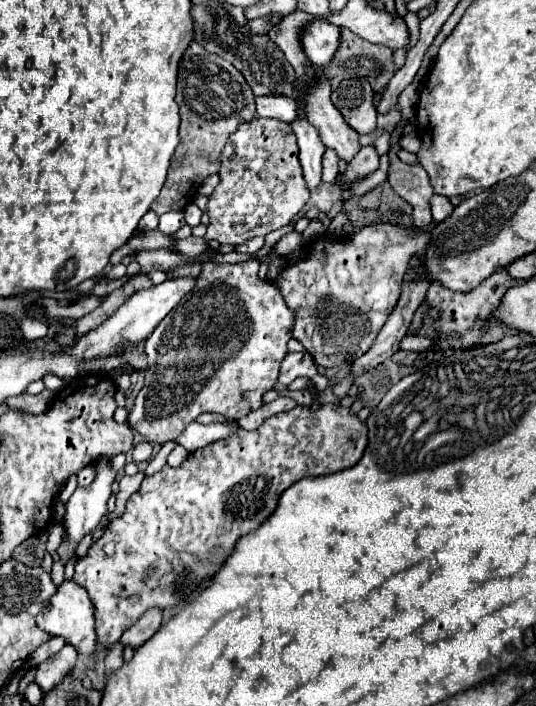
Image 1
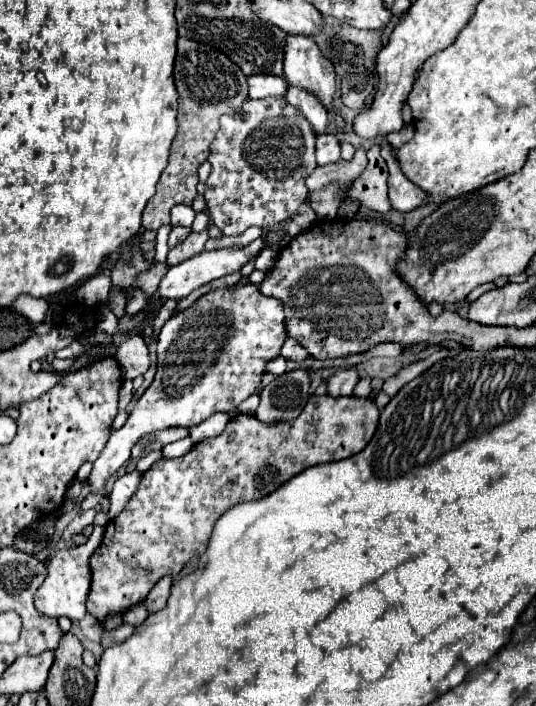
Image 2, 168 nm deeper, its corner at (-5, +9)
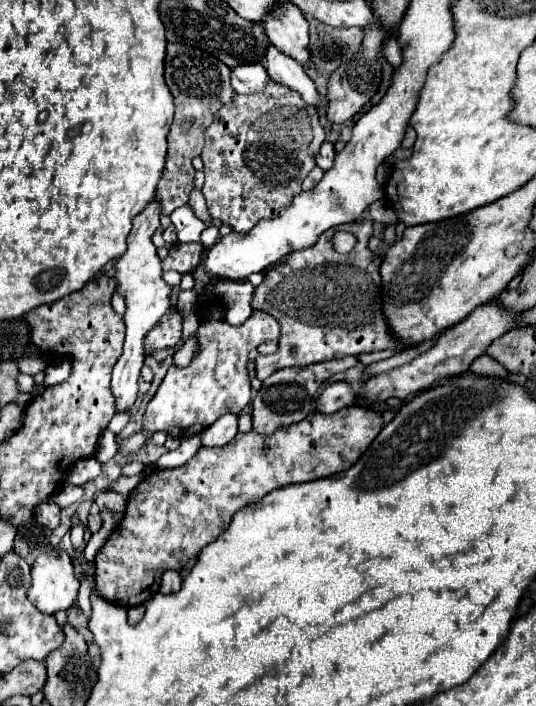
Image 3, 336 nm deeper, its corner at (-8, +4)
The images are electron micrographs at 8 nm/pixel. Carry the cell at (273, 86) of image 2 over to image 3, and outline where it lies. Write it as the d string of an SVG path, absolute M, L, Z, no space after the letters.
M245 64L231 68L231 86L237 94L257 94L263 92L269 76L263 64Z

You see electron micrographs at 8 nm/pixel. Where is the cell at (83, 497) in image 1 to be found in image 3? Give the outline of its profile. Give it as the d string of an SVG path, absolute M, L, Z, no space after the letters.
M253 312L251 318L237 328L229 326L227 322L201 322L199 340L201 352L191 360L187 368L171 366L157 394L147 404L143 432L127 440L119 440L119 448L125 454L139 450L143 442L155 432L165 432L173 438L189 438L209 428L217 418L227 412L239 414L251 400L249 374L245 374L249 352L267 340L277 342L279 324L273 316L265 312Z

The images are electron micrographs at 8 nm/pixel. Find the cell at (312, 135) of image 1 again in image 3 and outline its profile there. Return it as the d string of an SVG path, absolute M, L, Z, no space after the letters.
M271 44L269 50L267 50L267 54L265 54L265 62L263 64L265 64L265 70L267 70L267 74L269 74L271 80L275 80L275 82L279 82L283 86L293 88L311 106L319 104L313 80L305 74L303 66L297 66L297 62L291 56L283 54L279 48L275 48Z

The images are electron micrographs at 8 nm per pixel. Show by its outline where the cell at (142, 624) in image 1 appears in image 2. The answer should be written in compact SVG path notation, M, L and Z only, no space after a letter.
M162 577L154 589L150 591L150 595L146 597L144 605L148 609L148 613L156 613L158 609L164 609L168 597L170 597L170 587L172 587L172 577Z

